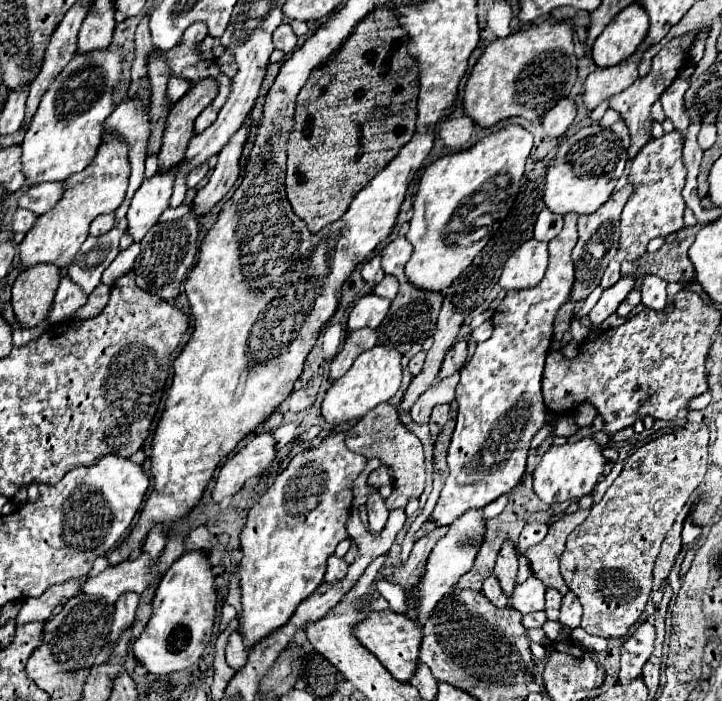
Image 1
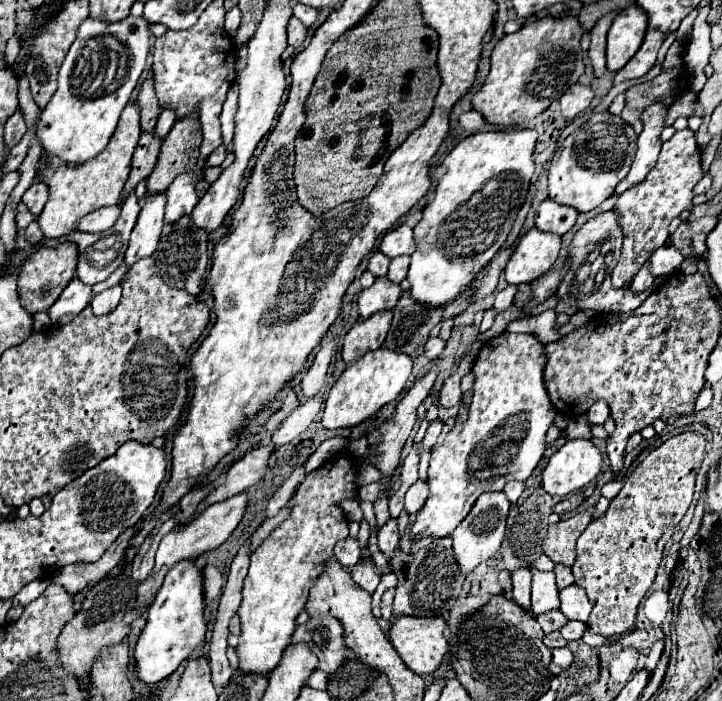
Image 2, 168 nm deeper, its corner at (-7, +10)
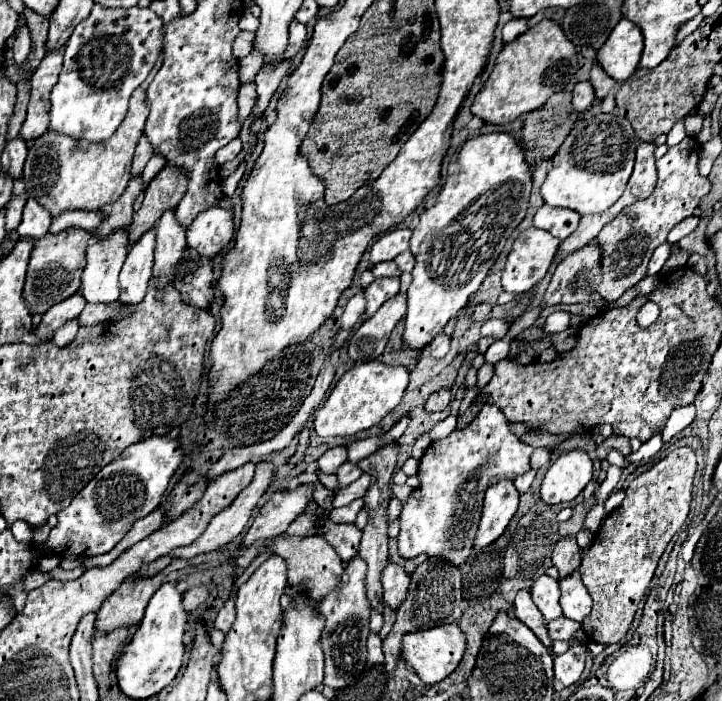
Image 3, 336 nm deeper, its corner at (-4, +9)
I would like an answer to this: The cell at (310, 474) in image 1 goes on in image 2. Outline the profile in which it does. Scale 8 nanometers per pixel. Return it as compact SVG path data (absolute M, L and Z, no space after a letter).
M338 456L308 474L296 492L296 506L292 508L290 518L284 520L258 550L254 550L244 582L244 598L238 608L242 624L240 642L236 646L240 674L268 674L278 666L280 656L296 630L296 616L306 604L310 584L314 584L324 570L334 544L348 538L348 520L340 502L352 498L358 490L354 484L356 474L358 462L352 456Z

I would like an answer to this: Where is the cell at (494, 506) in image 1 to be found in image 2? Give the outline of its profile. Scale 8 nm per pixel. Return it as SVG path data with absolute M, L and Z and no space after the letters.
M510 482L510 484L504 488L504 492L506 492L506 496L510 498L510 502L516 504L516 500L518 500L520 494L524 492L524 488L526 488L524 482Z

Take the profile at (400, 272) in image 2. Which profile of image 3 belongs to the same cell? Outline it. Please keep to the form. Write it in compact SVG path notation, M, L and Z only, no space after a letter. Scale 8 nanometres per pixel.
M405 251L405 253L397 255L393 261L397 263L397 267L399 267L401 271L411 271L413 265L415 265L415 259L413 259L413 253L411 253L411 251Z

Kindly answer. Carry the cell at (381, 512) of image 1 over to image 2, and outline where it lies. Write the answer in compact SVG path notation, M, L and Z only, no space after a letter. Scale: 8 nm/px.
M390 518L378 532L378 548L380 552L386 556L388 564L398 548L398 540L400 540L400 532L398 532L398 522L394 518Z

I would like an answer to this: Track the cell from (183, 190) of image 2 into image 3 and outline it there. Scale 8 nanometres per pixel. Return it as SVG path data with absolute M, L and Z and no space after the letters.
M167 209L157 225L157 245L155 245L155 267L153 275L161 277L161 285L171 283L175 265L185 249L185 227L177 221L173 209Z

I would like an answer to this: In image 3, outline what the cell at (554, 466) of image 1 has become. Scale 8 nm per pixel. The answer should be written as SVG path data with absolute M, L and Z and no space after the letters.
M569 451L555 459L541 483L541 499L549 505L573 501L593 477L593 463L585 451Z

